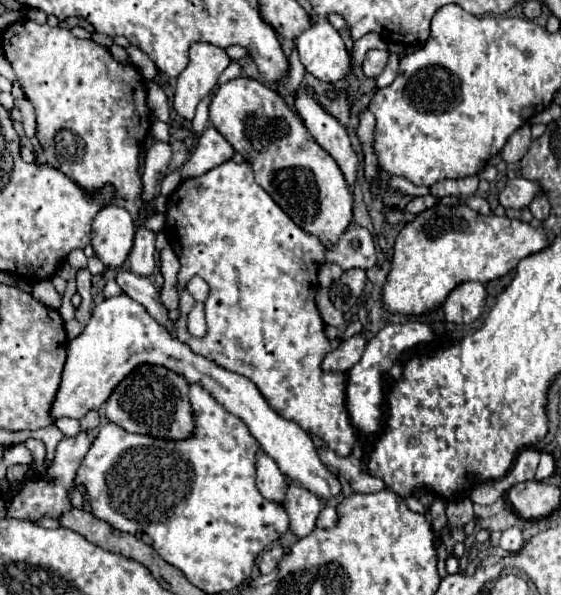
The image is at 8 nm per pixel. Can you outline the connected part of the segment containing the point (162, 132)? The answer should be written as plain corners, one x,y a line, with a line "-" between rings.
155,121
151,125
150,133
155,137
155,139
169,143
170,141
170,133
169,133
169,126
161,121

